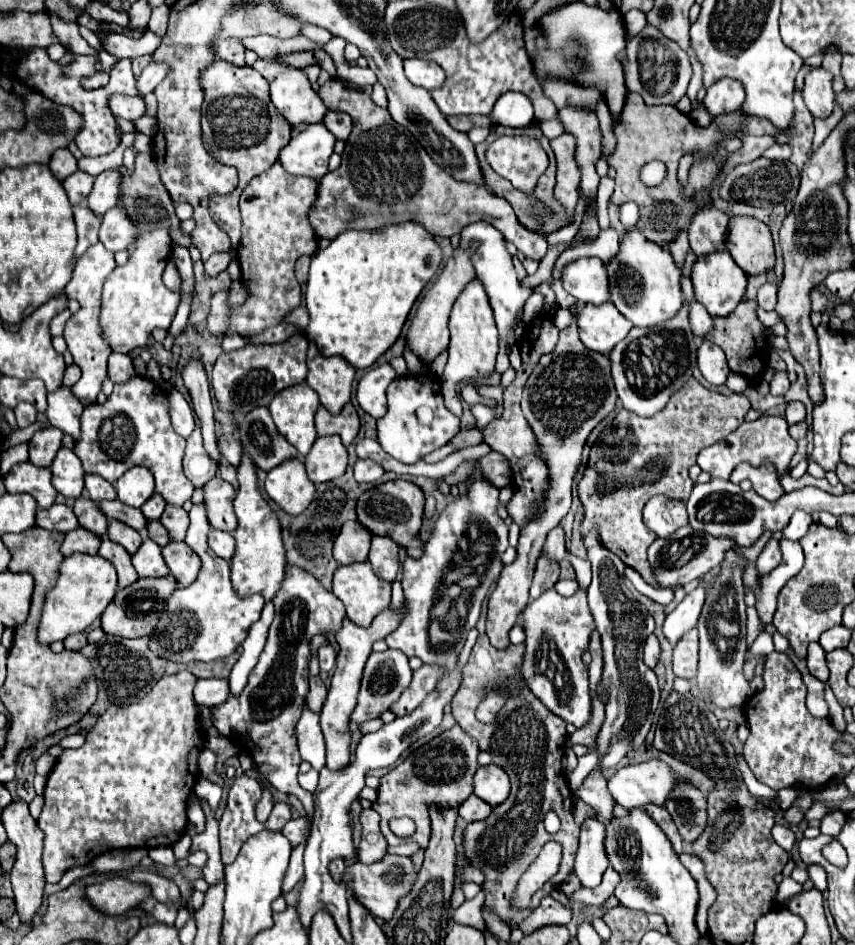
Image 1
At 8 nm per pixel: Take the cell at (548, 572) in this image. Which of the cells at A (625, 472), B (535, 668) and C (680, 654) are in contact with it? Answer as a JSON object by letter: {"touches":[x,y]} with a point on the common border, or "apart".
{"A":"apart","B":{"touches":[542,593]},"C":"apart"}

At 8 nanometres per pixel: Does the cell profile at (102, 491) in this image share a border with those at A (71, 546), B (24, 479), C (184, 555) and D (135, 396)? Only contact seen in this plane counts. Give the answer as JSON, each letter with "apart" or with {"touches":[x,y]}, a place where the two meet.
{"A":"apart","B":"apart","C":"apart","D":{"touches":[101,477]}}

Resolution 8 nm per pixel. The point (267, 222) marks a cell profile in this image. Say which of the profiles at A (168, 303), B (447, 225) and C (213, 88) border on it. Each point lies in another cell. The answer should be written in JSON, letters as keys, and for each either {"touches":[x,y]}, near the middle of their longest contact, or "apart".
{"A":"apart","B":{"touches":[309,211]},"C":{"touches":[242,192]}}

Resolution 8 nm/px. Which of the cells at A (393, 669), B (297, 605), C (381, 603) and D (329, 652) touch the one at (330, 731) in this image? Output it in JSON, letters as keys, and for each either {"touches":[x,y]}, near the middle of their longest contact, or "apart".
{"A":{"touches":[359,685]},"B":{"touches":[340,626]},"C":{"touches":[367,625]},"D":{"touches":[335,662]}}

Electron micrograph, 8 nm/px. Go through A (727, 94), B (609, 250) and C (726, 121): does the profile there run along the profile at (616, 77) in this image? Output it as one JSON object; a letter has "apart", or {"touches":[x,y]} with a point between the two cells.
{"A":"apart","B":"apart","C":{"touches":[623,106]}}

